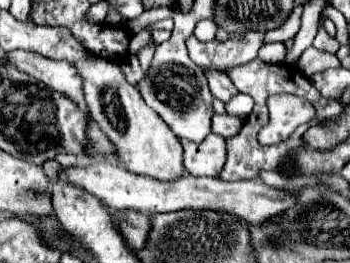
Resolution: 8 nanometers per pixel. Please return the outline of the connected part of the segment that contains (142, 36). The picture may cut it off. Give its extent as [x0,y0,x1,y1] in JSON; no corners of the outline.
[129,29,151,55]

